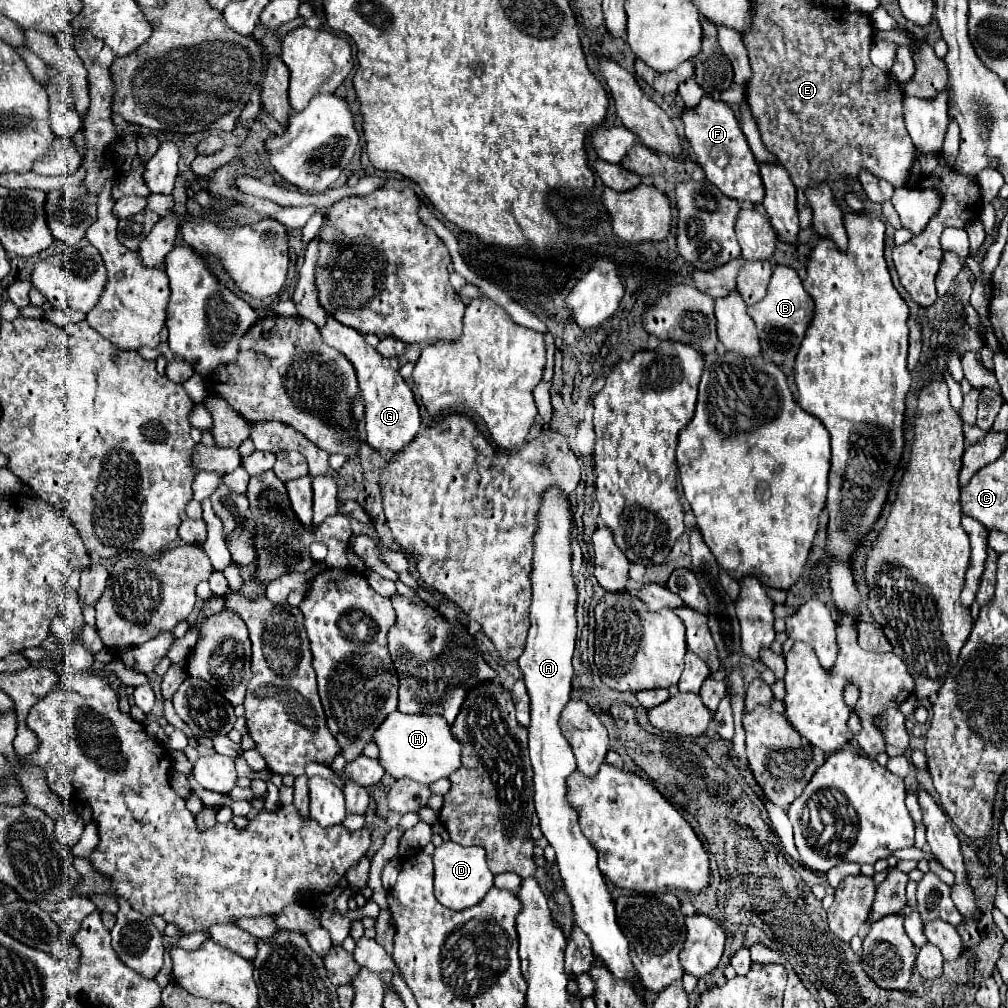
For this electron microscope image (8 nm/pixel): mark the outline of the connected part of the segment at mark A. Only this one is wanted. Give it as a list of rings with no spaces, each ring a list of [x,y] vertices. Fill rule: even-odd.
[[[551,487],[543,495],[543,503],[539,511],[539,531],[533,537],[535,557],[533,557],[533,573],[531,573],[531,581],[533,581],[531,629],[529,629],[525,651],[517,661],[525,675],[523,679],[531,699],[529,757],[535,771],[535,777],[533,777],[535,813],[539,817],[539,827],[543,837],[555,849],[559,875],[573,903],[575,923],[591,939],[595,957],[605,963],[605,967],[613,973],[613,977],[631,981],[637,993],[643,995],[645,989],[641,987],[637,971],[629,957],[629,941],[625,939],[625,935],[621,933],[615,921],[615,903],[597,867],[597,851],[583,837],[577,821],[577,811],[573,809],[573,805],[569,805],[569,799],[567,799],[567,777],[577,769],[577,761],[567,739],[561,735],[557,721],[571,695],[571,677],[573,677],[571,655],[575,649],[575,635],[577,635],[577,617],[575,617],[577,595],[571,579],[569,507],[571,507],[571,501],[567,497],[561,497],[561,491],[557,487]]]

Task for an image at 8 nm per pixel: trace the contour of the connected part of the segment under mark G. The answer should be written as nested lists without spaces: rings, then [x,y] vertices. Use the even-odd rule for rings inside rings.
[[[327,317],[327,325],[321,329],[323,341],[343,353],[355,373],[359,383],[359,393],[363,395],[365,403],[365,433],[367,433],[367,445],[375,451],[397,451],[403,449],[421,429],[421,415],[415,401],[415,395],[407,381],[401,377],[397,369],[391,369],[389,359],[381,357],[373,347],[365,343],[365,337],[341,323],[337,323],[333,317]]]

